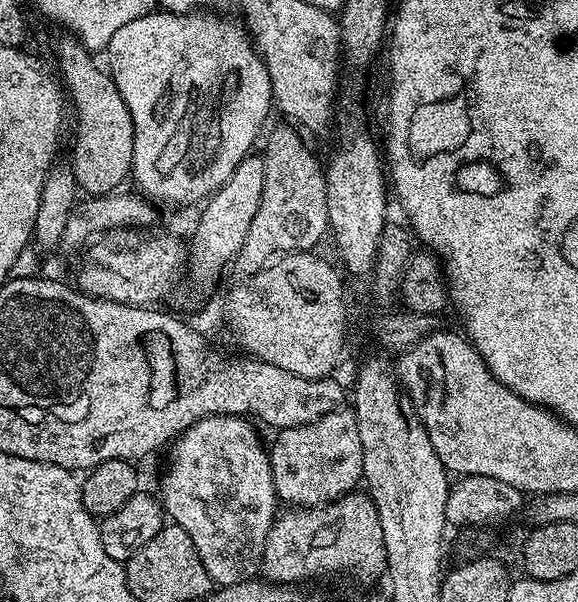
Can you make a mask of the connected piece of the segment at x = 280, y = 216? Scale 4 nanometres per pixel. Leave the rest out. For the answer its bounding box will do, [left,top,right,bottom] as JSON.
[237,124,328,276]

